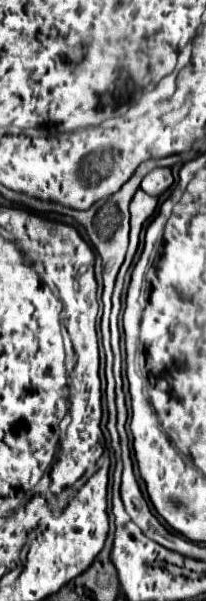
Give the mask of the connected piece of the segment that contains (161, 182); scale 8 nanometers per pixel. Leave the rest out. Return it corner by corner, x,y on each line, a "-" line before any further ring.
155,168
155,170
151,170
151,172
143,178
141,190
145,190
145,192
151,194
151,196
159,196
159,194
163,194
171,184
173,184
171,170
169,170
169,168

